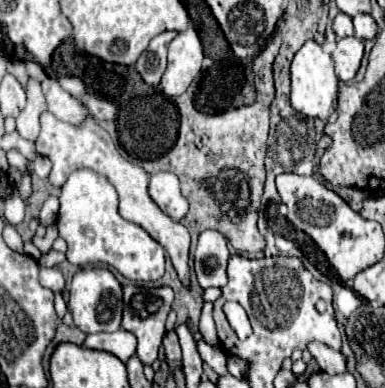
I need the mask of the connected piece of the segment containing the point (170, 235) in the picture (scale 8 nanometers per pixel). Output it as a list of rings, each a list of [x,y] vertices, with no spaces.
[[[41,113],[41,133],[35,141],[35,147],[37,147],[37,153],[43,155],[43,157],[49,157],[51,163],[53,163],[53,169],[51,169],[51,175],[49,175],[49,181],[53,187],[61,187],[67,177],[81,169],[81,167],[87,167],[87,169],[93,169],[97,171],[99,175],[103,175],[119,193],[119,213],[123,219],[131,221],[131,223],[137,223],[141,225],[143,229],[147,229],[147,233],[159,241],[165,251],[169,253],[177,273],[179,273],[179,279],[183,283],[189,281],[189,265],[187,265],[187,255],[189,255],[189,231],[173,221],[169,215],[165,215],[157,205],[155,201],[149,197],[147,193],[147,185],[149,185],[149,173],[145,173],[141,167],[125,161],[119,151],[115,149],[109,133],[97,125],[97,121],[89,115],[79,127],[77,125],[69,125],[65,121],[59,121],[57,117],[53,117],[51,113]]]

